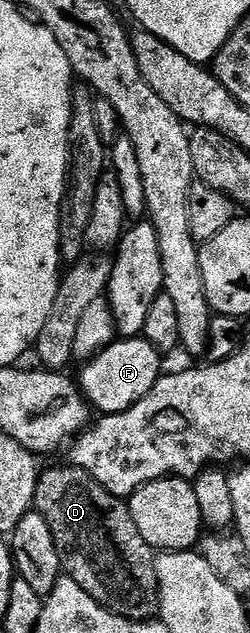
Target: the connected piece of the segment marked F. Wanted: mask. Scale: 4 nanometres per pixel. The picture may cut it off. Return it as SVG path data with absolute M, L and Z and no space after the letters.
M120 338L99 352L94 359L88 359L82 364L83 372L77 375L77 386L94 410L96 407L103 415L116 415L133 407L147 396L149 389L153 389L153 385L161 378L159 359L161 353L153 349L147 339Z

